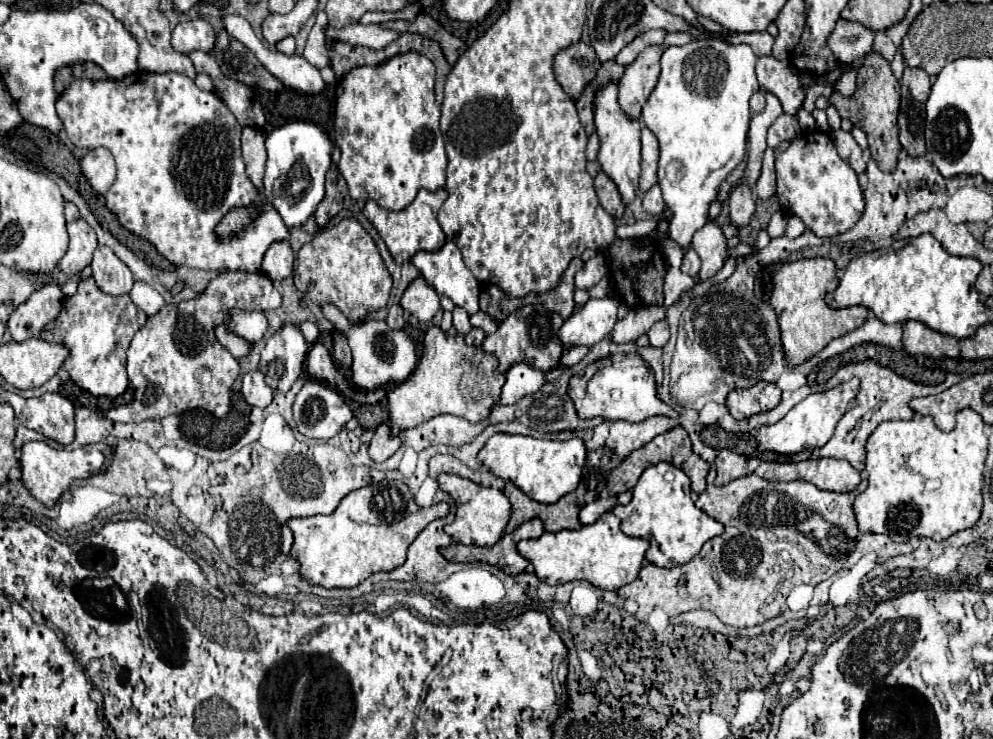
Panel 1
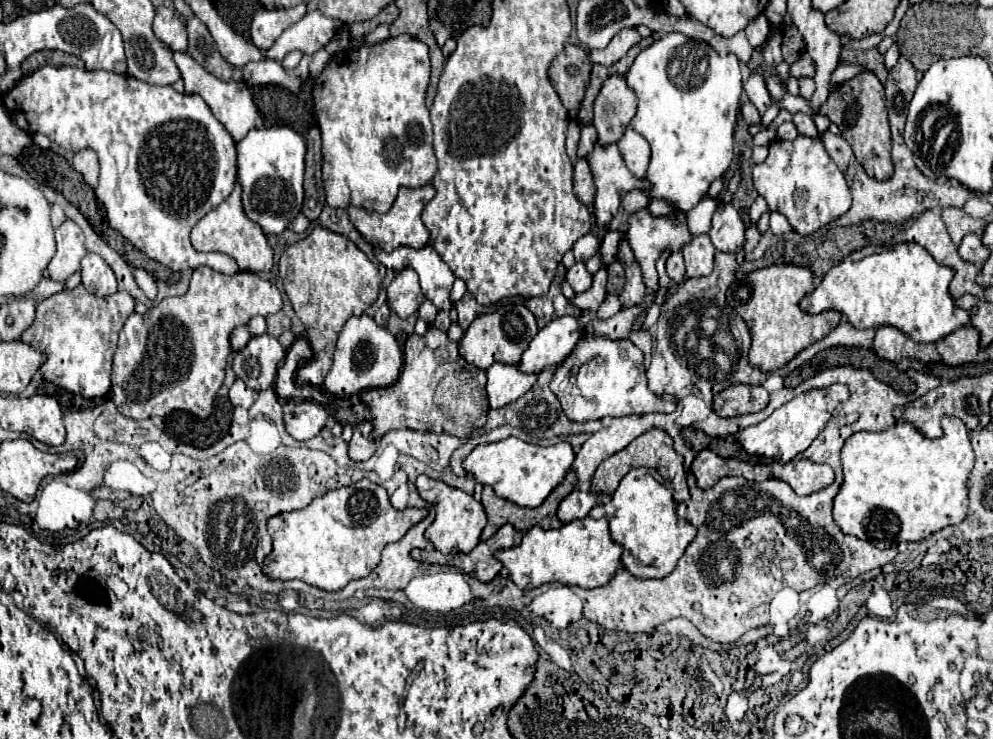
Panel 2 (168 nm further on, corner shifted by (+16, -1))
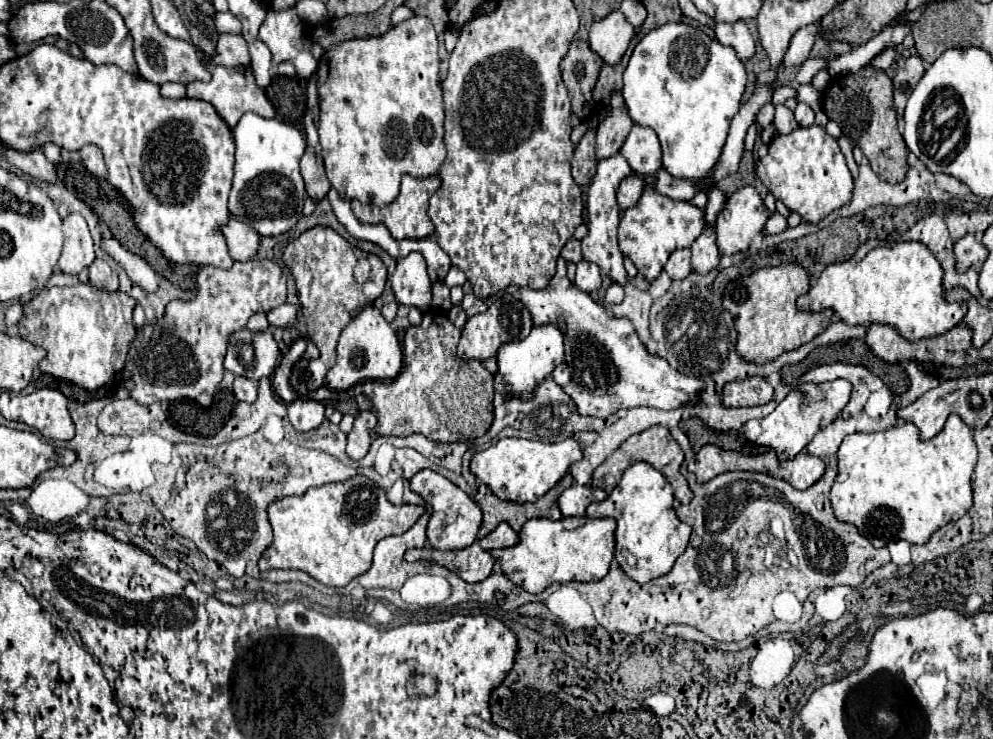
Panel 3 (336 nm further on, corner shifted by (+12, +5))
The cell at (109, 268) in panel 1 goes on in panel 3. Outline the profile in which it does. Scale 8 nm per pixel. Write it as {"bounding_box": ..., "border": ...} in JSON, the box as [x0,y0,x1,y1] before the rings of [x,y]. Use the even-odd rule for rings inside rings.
{"bounding_box":[88,258,118,292],"border":[[[96,258],[90,264],[88,270],[90,270],[90,284],[92,286],[108,290],[108,292],[116,292],[118,290],[118,276],[116,276],[116,272],[110,268],[110,264],[106,260]]]}

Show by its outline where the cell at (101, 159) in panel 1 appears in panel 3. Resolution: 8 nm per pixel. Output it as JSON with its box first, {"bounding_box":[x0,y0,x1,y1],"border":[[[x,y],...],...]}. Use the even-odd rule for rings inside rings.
{"bounding_box":[80,144,106,178],"border":[[[88,144],[80,150],[80,156],[82,156],[82,164],[88,172],[92,172],[94,176],[100,176],[100,178],[106,178],[106,166],[104,166],[104,158],[102,158],[102,152],[98,146],[94,144]]]}

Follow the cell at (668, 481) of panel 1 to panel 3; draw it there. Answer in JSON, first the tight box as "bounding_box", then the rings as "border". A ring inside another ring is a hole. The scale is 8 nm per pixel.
{"bounding_box":[586,462,692,582],"border":[[[648,462],[632,464],[620,484],[604,502],[592,502],[586,510],[590,518],[612,516],[618,522],[616,528],[616,560],[620,568],[636,582],[650,582],[672,570],[676,558],[686,550],[692,528],[684,524],[672,506],[674,492],[666,478]]]}

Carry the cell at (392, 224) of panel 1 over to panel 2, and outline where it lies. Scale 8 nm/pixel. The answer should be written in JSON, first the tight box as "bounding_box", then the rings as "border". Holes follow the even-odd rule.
{"bounding_box":[348,184,436,250],"border":[[[432,184],[420,186],[420,188],[400,188],[398,198],[394,202],[394,206],[390,208],[390,212],[386,214],[378,214],[378,212],[370,212],[370,210],[362,210],[356,206],[348,206],[348,216],[352,220],[352,224],[356,226],[356,230],[372,244],[380,244],[386,250],[394,250],[400,246],[410,246],[410,248],[424,248],[428,244],[430,232],[426,230],[426,226],[420,220],[422,208],[428,200],[432,200],[436,194]]]}

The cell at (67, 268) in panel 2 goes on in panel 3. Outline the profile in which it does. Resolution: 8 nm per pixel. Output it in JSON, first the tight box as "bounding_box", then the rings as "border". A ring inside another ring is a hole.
{"bounding_box":[58,214,96,274],"border":[[[68,214],[64,218],[64,236],[66,240],[62,256],[58,260],[58,268],[64,274],[78,274],[82,268],[88,268],[96,258],[86,220],[80,214]]]}

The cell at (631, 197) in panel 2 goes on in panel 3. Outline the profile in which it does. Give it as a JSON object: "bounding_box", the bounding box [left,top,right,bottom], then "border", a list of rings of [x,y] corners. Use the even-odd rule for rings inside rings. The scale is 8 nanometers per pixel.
{"bounding_box":[618,176,644,210],"border":[[[638,176],[626,178],[618,188],[618,204],[620,204],[620,208],[622,210],[632,208],[640,200],[642,192],[644,192],[644,180],[642,178],[638,178]]]}

